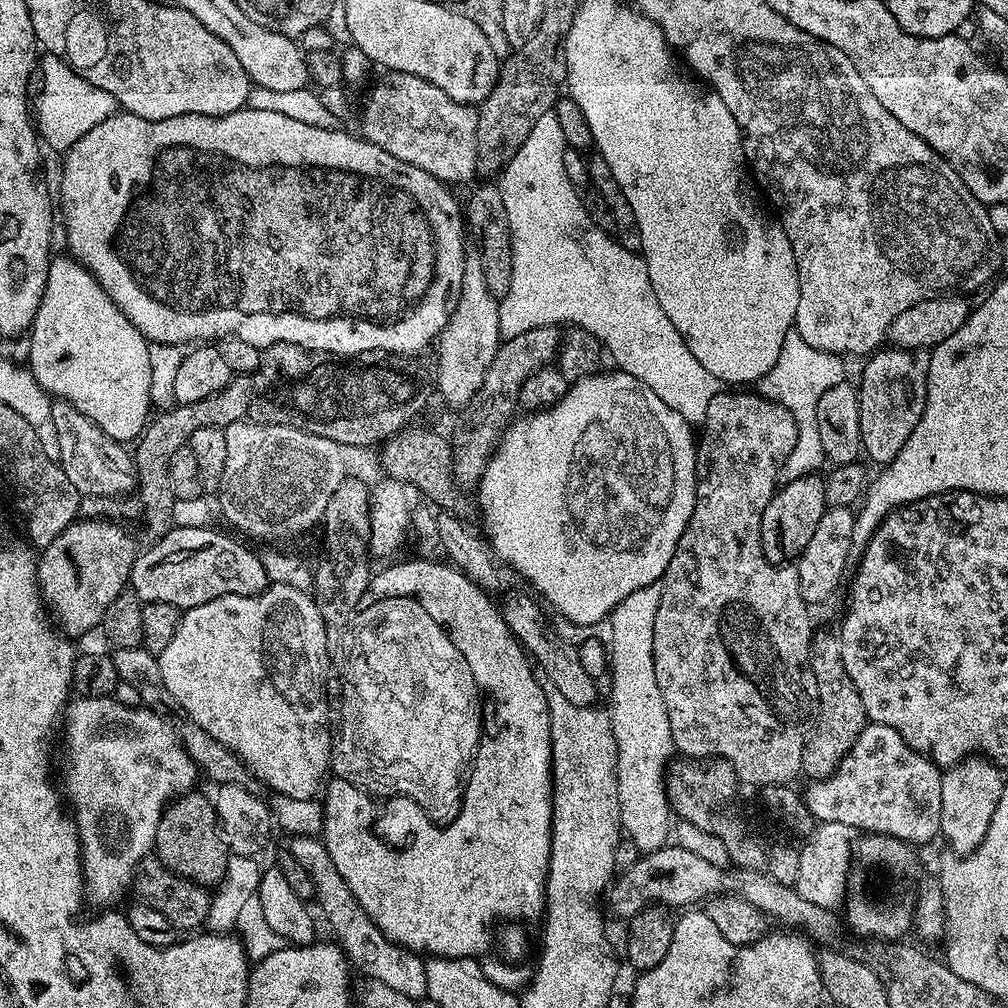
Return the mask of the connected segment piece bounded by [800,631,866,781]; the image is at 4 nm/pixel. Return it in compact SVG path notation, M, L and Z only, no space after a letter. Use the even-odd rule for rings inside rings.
M817 631L812 637L812 649L808 659L812 673L818 682L818 707L814 723L804 742L800 772L808 775L809 781L826 780L842 762L842 758L854 746L858 734L862 734L866 723L862 698L846 674L846 666L840 653L840 638L835 631Z

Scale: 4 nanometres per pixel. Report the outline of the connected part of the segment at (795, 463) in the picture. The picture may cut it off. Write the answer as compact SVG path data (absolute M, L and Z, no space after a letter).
M793 330L786 334L786 342L782 342L782 354L778 354L778 362L774 362L771 370L759 380L759 395L790 410L790 414L798 426L798 442L792 453L786 458L782 469L785 481L797 480L821 471L820 463L825 463L826 457L822 450L822 438L818 438L816 407L818 398L822 398L825 390L835 384L845 383L844 364L845 361L832 352L814 350L814 346L810 346L810 342L806 342L806 338L802 338Z

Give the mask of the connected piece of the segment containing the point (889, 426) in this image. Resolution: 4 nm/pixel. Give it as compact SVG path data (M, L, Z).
M888 346L869 355L866 363L868 365L864 368L864 377L861 378L860 384L858 383L861 445L866 458L868 456L877 463L876 465L883 466L894 458L898 458L898 450L902 450L902 446L906 446L906 438L910 438L910 434L914 434L914 426L918 426L918 422L922 418L928 401L930 355L923 348Z

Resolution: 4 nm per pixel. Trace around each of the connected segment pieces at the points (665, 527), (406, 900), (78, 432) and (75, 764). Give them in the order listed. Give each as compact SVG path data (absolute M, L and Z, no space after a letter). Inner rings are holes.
M597 370L590 376L584 376L580 380L574 380L569 383L568 393L561 398L559 402L550 408L542 408L539 410L529 411L527 414L521 415L519 418L513 419L508 427L504 429L504 435L500 438L500 443L496 446L496 451L488 460L488 465L484 467L483 474L480 475L478 481L478 489L480 488L480 504L478 500L478 512L484 515L484 524L482 523L483 535L486 537L488 544L491 545L491 553L501 565L509 564L518 575L524 580L529 580L535 591L541 597L545 596L554 607L557 608L559 615L571 622L580 624L600 624L604 619L611 617L612 611L618 606L618 602L622 602L622 598L626 598L626 594L634 594L634 590L642 590L643 588L651 588L663 577L666 566L670 562L670 558L674 558L674 550L678 546L678 542L682 538L682 534L686 530L686 526L690 522L690 518L694 514L694 506L696 505L696 445L694 439L693 425L688 423L686 418L682 418L682 414L678 414L678 410L670 410L670 406L666 406L666 402L662 402L662 398L658 398L658 394L654 394L654 390L650 390L638 378L634 378L630 374L619 370L611 370L612 372L604 373L604 370Z
M432 558L415 559L408 560L405 564L392 564L389 568L382 569L380 573L377 571L371 577L367 595L372 600L385 600L395 596L410 596L417 600L422 606L422 610L426 610L426 614L430 614L430 618L434 618L434 622L443 626L444 631L454 642L454 646L458 646L458 650L466 658L466 666L470 666L470 670L474 674L476 687L481 689L486 697L487 707L488 704L492 707L492 713L489 716L487 713L486 719L483 721L480 742L476 746L476 755L473 756L472 763L466 773L466 783L460 798L460 812L443 826L437 826L407 796L396 794L392 796L393 800L379 804L378 801L371 800L356 784L351 784L348 780L329 779L322 792L324 806L322 839L326 850L334 858L334 866L338 866L338 874L342 874L342 878L346 878L346 886L350 886L354 898L358 898L358 902L366 910L366 914L370 914L370 918L376 923L378 930L382 930L382 934L386 934L386 938L390 938L395 944L401 944L409 952L417 954L429 952L427 955L432 958L464 960L469 958L468 956L473 956L474 959L480 960L479 975L485 976L487 980L494 982L500 988L520 990L531 981L534 975L533 961L531 959L528 961L528 928L524 924L532 924L535 920L537 923L546 911L544 883L548 877L548 859L550 858L550 842L552 841L552 739L550 738L550 710L546 702L544 684L538 679L533 661L528 653L525 652L520 641L510 630L510 626L506 626L497 601L492 601L493 597L487 591L464 576L464 573L453 567L451 563L435 564L438 562Z
M56 398L53 399L50 418L54 418L54 430L58 433L58 452L60 459L58 461L60 468L74 482L74 486L80 492L81 496L115 496L123 497L123 492L128 492L137 487L136 462L131 451L128 452L121 441L107 436L104 431L98 427L90 418L86 418L70 402Z
M81 695L76 699L73 699L71 703L67 705L66 719L62 724L62 732L64 728L65 752L64 784L62 780L62 792L66 797L67 803L70 805L71 815L76 822L76 832L80 836L80 862L84 870L84 896L87 897L87 899L92 899L96 904L104 904L100 906L112 906L115 905L112 903L114 903L127 888L129 891L130 885L132 884L132 875L136 872L138 862L153 851L156 843L156 835L158 834L160 815L162 815L165 808L167 808L177 796L182 796L185 792L191 792L197 787L196 776L198 777L198 769L196 763L190 758L190 754L185 750L184 741L181 740L179 731L177 731L175 727L172 729L171 722L168 721L166 717L159 716L161 714L159 711L143 706L128 707L111 695Z

